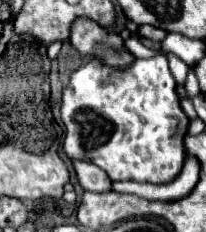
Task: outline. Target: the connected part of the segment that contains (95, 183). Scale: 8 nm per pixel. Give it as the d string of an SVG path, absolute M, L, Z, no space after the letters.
M72 160L72 164L74 164L74 170L76 170L78 184L84 190L94 190L94 192L110 190L112 182L110 182L108 174L104 174L98 166L94 166L90 162L84 162L84 160Z

